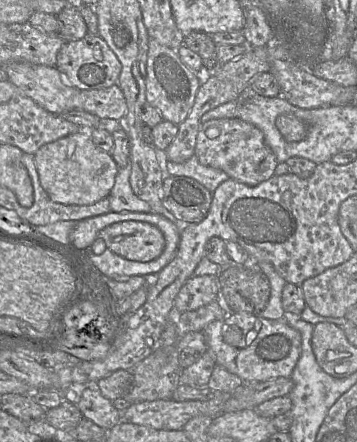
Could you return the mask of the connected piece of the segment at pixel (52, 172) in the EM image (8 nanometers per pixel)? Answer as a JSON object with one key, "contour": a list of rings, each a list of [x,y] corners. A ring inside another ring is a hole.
{"contour":[[[78,132],[46,143],[34,157],[42,188],[52,201],[65,205],[91,205],[109,196],[119,170],[111,154],[97,147],[88,132]]]}

